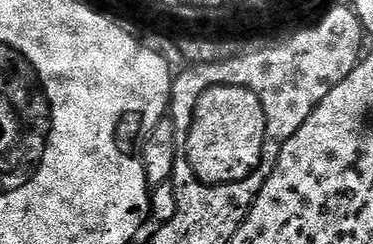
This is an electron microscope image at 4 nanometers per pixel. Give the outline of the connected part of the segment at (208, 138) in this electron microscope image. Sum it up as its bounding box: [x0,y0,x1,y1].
[185,85,266,185]

